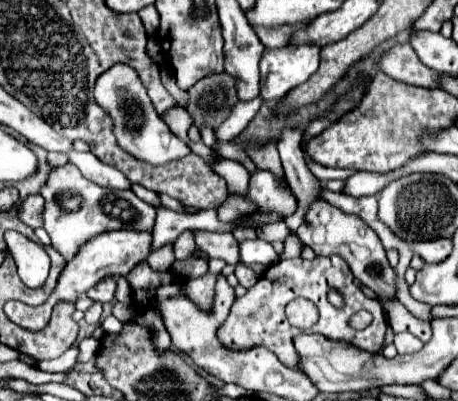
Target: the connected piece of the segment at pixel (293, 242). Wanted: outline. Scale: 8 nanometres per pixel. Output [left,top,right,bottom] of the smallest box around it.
[279,233,302,260]

